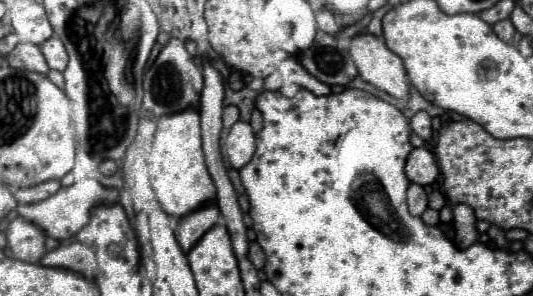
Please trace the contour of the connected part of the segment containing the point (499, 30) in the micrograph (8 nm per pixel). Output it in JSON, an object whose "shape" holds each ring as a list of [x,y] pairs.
{"shape":[[[500,20],[500,22],[494,24],[494,32],[498,34],[500,40],[504,40],[504,42],[510,44],[512,42],[512,36],[514,36],[514,26],[512,26],[510,20]]]}

